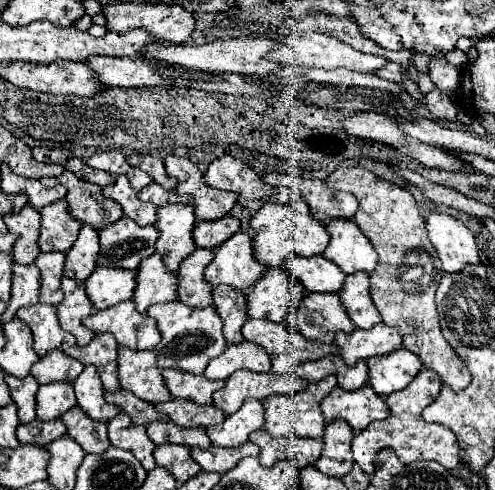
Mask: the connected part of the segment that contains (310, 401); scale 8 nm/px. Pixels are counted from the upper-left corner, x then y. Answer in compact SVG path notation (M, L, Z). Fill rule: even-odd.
M324 378L324 382L310 384L304 392L298 392L288 398L266 398L262 402L264 406L264 430L272 438L284 438L284 436L296 436L296 438L316 438L320 440L324 436L324 418L320 414L320 402L336 388L336 378Z

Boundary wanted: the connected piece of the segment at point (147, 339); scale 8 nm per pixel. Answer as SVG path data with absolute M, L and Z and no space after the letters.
M132 300L100 310L94 316L90 314L82 320L82 324L96 334L110 332L120 346L128 346L132 350L154 350L156 342L160 342L156 322L152 322L146 314L136 312Z

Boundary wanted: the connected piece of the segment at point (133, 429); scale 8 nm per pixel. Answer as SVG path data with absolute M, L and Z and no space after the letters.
M118 414L108 422L108 438L110 444L134 454L134 458L144 466L146 472L156 468L154 462L154 442L146 438L146 426L132 426L124 414Z

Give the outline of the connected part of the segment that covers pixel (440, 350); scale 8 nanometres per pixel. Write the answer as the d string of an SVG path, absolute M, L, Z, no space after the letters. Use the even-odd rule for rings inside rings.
M358 166L338 168L328 176L326 186L350 192L358 200L354 222L378 252L378 266L370 274L370 294L382 322L400 332L402 346L414 352L424 368L434 370L442 384L450 386L454 392L464 390L470 384L470 372L460 364L456 352L442 338L434 302L434 294L444 272L440 270L440 258L436 258L436 252L428 242L426 222L420 216L412 194Z

